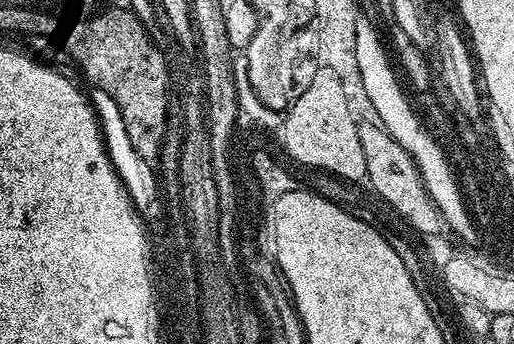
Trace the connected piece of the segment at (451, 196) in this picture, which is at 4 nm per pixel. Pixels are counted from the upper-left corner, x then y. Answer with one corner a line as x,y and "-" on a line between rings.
367,17
359,18
358,32
355,37
355,56
359,62
359,72
362,73
367,96
371,98
375,111
378,113
380,125
413,158
422,180
425,181
425,187
429,189
429,195
433,198
433,203
437,205
437,210
441,213
444,225
448,229
450,226
459,237
465,240
472,239
472,230
467,224
461,202
457,197
457,186
453,186
453,178
449,178
449,169
445,167
441,154
437,154
437,146
433,146
433,142
429,142
429,138
425,138
421,130
417,130
417,122
413,122
413,114
405,110
405,102
401,102
401,94
397,94
397,86
393,86
393,78
389,78
389,70
385,70
385,58
381,58
381,49
385,46
377,46
377,38
373,38
373,30
369,30

